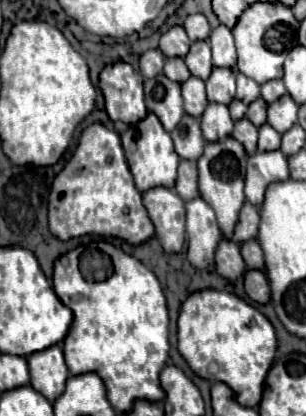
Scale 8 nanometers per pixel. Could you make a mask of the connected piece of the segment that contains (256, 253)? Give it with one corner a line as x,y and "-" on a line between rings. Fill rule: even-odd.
251,239
251,243
243,243
241,245
241,255
247,263
247,269
265,271
265,257
263,257
263,249
261,249
257,239

